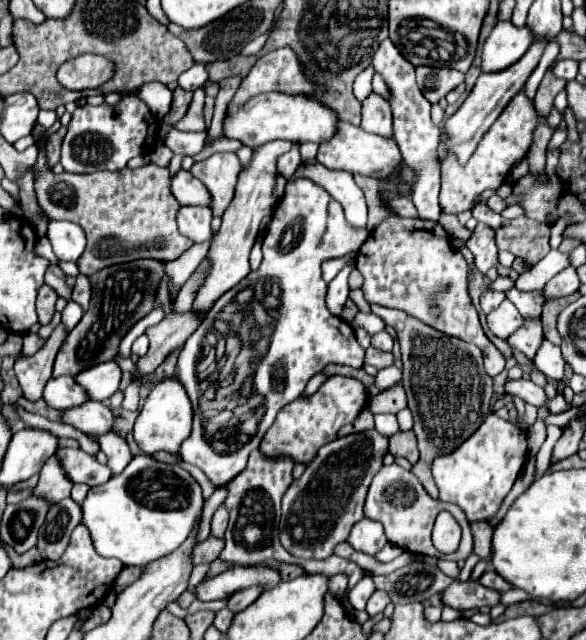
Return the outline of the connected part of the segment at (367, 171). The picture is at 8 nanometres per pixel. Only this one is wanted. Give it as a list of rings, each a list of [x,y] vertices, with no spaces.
[[[340,122],[340,124],[342,126],[338,126],[338,132],[334,134],[334,138],[320,144],[318,162],[332,170],[346,170],[350,174],[362,174],[362,176],[374,178],[382,184],[384,190],[410,196],[412,186],[406,186],[404,182],[400,182],[400,174],[398,174],[398,166],[402,166],[402,154],[398,150],[398,144],[392,138],[380,138],[378,134],[368,134],[362,128],[352,126],[348,122]]]

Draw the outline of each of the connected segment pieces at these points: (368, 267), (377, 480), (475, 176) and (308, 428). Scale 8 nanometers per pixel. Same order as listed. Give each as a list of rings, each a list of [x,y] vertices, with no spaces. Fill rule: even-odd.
[[[400,216],[388,218],[358,250],[356,268],[364,276],[362,292],[368,304],[402,308],[446,336],[476,344],[484,354],[484,369],[492,378],[504,370],[505,358],[484,334],[478,312],[472,306],[466,284],[466,260],[452,246],[448,232],[438,222]]]
[[[398,464],[382,466],[382,470],[374,476],[374,480],[370,484],[370,490],[368,490],[366,504],[364,504],[364,516],[370,518],[370,520],[382,522],[388,542],[404,548],[406,552],[420,554],[420,556],[434,556],[438,560],[454,560],[454,562],[466,560],[472,554],[472,532],[470,532],[470,524],[468,524],[462,508],[430,498],[428,492],[422,488],[422,484],[418,482],[418,478],[414,478],[414,474],[410,474],[410,470],[404,470]],[[442,510],[448,510],[458,520],[458,524],[462,526],[460,546],[452,554],[438,552],[432,544],[432,538],[430,538],[434,520],[436,520],[438,512],[442,512]]]
[[[520,90],[516,94],[508,108],[498,116],[498,120],[492,124],[492,128],[486,132],[486,136],[478,142],[474,154],[470,160],[462,166],[454,154],[446,152],[442,160],[442,190],[440,190],[440,208],[446,214],[460,214],[464,210],[472,208],[472,202],[476,196],[480,196],[484,190],[498,190],[504,184],[504,178],[510,176],[510,170],[528,156],[532,144],[534,144],[534,130],[538,126],[538,120],[534,120],[534,106],[532,100]]]
[[[332,376],[328,378],[318,392],[312,396],[300,396],[290,406],[284,406],[266,436],[262,438],[260,450],[268,454],[268,458],[292,458],[296,464],[310,464],[318,450],[338,438],[338,430],[346,424],[352,424],[362,408],[368,404],[366,386],[356,378]]]

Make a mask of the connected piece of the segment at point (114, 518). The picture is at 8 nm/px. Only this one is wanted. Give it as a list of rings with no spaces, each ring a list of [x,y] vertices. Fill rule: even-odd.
[[[138,454],[124,468],[122,474],[112,476],[106,484],[90,488],[86,500],[82,502],[82,522],[88,526],[92,534],[94,548],[104,558],[118,558],[124,566],[148,566],[150,562],[172,554],[182,546],[182,542],[196,528],[196,520],[200,518],[204,508],[202,488],[200,484],[176,464],[162,464],[146,454]]]

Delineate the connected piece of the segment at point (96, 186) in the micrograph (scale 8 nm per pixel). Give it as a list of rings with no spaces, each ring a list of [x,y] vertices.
[[[40,152],[38,164],[34,166],[36,176],[36,196],[42,210],[52,220],[70,220],[84,228],[86,232],[86,250],[78,258],[78,268],[82,274],[96,274],[98,270],[130,260],[140,258],[160,258],[160,260],[176,260],[186,248],[192,246],[192,242],[184,236],[180,236],[176,228],[176,214],[180,210],[180,202],[170,194],[170,180],[168,180],[168,168],[160,168],[156,164],[146,164],[142,168],[130,170],[118,170],[118,172],[92,172],[92,174],[54,174],[46,168],[46,156]]]

